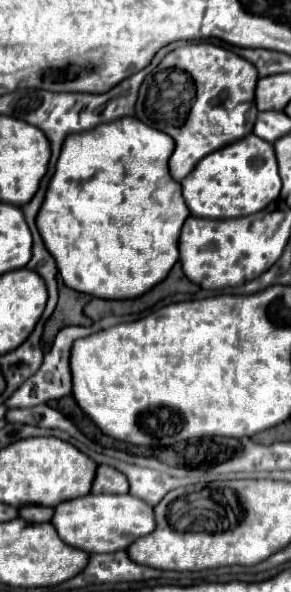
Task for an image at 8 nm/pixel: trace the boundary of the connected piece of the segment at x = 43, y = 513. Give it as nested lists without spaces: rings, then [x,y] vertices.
[[[26,505],[20,507],[20,519],[28,521],[28,523],[46,523],[52,517],[52,509],[50,507],[38,507],[38,505]]]

